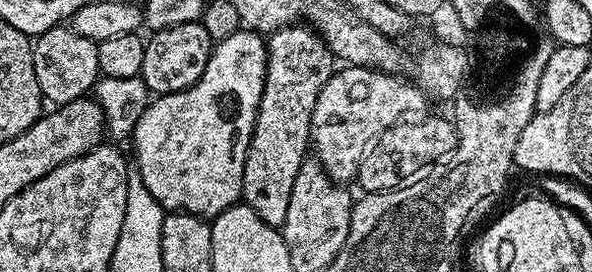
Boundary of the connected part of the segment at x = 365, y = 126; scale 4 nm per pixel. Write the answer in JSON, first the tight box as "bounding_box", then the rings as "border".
{"bounding_box":[309,66,427,182],"border":[[[345,66],[342,69],[342,72],[341,69],[334,71],[327,86],[319,90],[319,102],[315,102],[315,110],[311,114],[309,138],[315,159],[323,166],[325,173],[332,180],[349,182],[357,175],[361,165],[361,155],[365,153],[367,145],[376,140],[378,136],[382,136],[391,125],[400,124],[414,114],[424,113],[427,96],[416,84],[397,74],[379,72],[368,66]]]}

